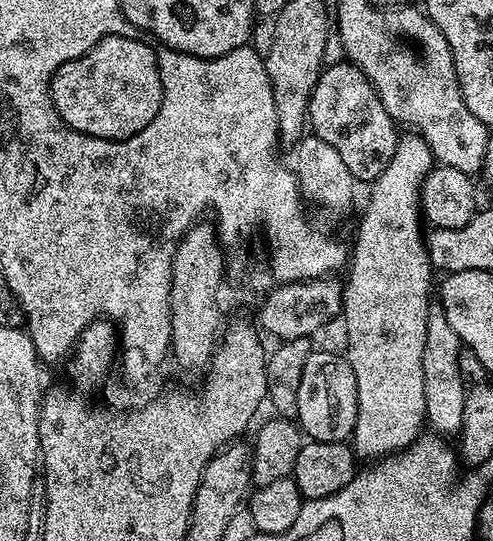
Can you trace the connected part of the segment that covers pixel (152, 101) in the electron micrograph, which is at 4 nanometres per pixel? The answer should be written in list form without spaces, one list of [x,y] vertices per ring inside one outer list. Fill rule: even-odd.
[[[122,35],[104,36],[87,54],[56,71],[50,96],[65,124],[91,137],[125,140],[154,120],[162,102],[162,78],[156,49],[145,43]]]

